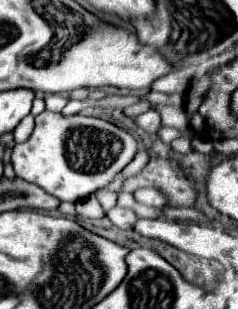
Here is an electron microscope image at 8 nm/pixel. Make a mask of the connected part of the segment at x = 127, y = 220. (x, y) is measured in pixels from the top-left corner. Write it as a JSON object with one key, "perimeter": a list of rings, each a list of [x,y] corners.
{"perimeter":[[[113,207],[107,211],[107,217],[111,219],[113,225],[117,225],[119,229],[131,229],[137,215],[131,209],[121,209],[121,207]]]}

